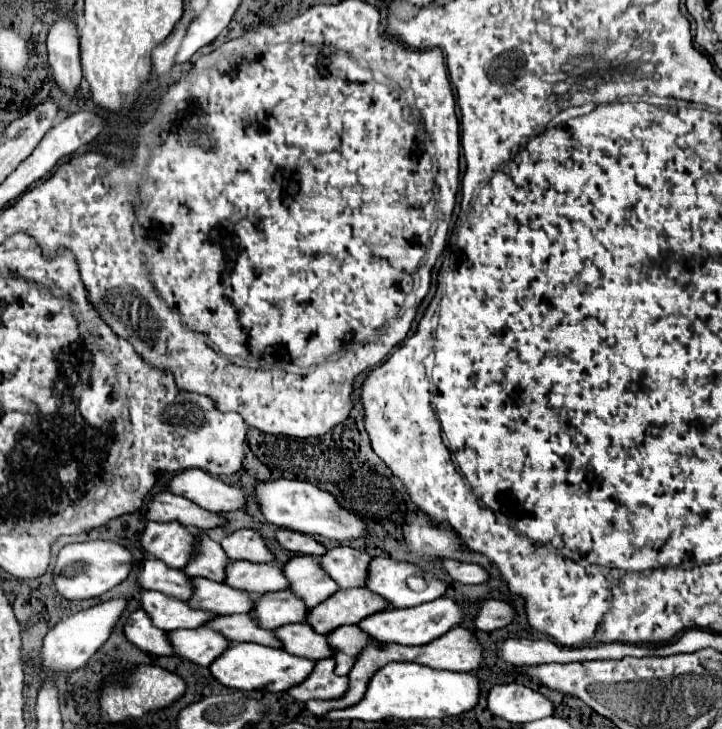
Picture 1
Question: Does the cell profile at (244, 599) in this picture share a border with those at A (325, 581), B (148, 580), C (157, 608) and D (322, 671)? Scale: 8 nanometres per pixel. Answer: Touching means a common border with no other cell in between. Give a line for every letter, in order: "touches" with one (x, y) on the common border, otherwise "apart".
A: apart
B: touches (193, 590)
C: touches (202, 608)
D: apart

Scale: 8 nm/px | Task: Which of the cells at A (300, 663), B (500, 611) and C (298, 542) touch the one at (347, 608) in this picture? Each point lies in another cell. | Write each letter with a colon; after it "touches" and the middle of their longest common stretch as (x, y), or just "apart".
A: apart
B: apart
C: apart

